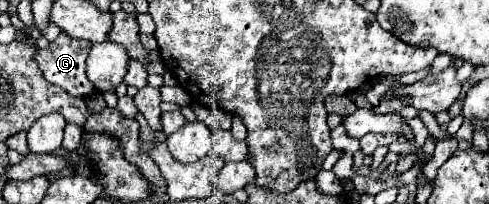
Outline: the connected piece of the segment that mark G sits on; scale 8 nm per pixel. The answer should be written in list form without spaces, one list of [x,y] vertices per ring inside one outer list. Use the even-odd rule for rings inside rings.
[[[60,34],[54,42],[50,42],[48,50],[38,50],[38,68],[50,84],[60,86],[70,96],[86,98],[94,92],[92,82],[86,78],[86,58],[90,46],[90,42]]]

